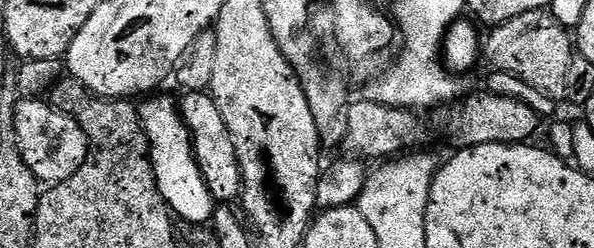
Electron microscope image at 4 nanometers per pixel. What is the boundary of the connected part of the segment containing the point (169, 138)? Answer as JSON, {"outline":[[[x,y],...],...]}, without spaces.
{"outline":[[[152,95],[140,103],[140,122],[144,126],[149,144],[149,156],[156,174],[156,184],[169,209],[181,221],[191,224],[210,223],[217,201],[207,188],[202,168],[194,152],[193,141],[185,121],[180,116],[176,99],[169,96]]]}

